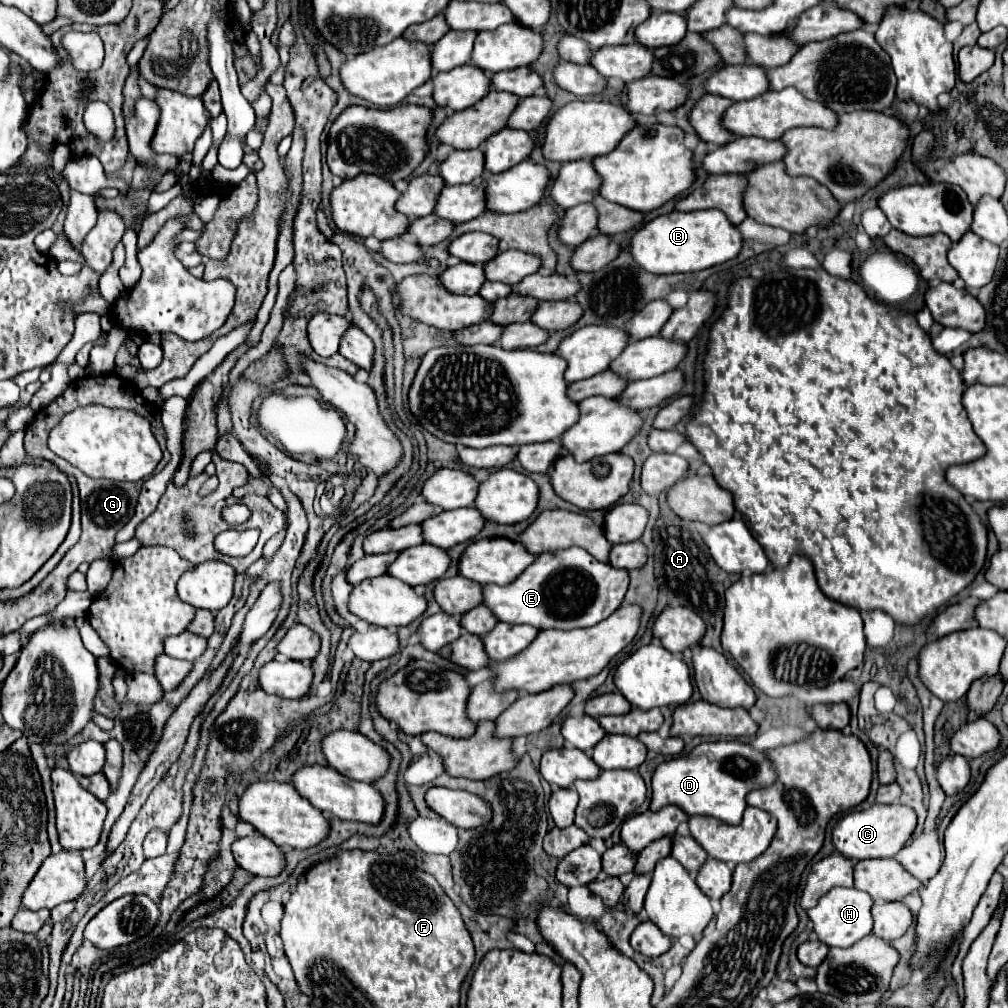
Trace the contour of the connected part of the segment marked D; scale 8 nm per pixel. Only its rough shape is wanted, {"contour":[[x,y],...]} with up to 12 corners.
{"contour":[[706,741],[652,775],[652,811],[738,825],[764,751]]}

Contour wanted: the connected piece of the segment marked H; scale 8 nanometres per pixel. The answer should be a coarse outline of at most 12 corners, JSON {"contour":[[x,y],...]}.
{"contour":[[830,889],[808,909],[828,947],[852,947],[872,933],[872,897]]}

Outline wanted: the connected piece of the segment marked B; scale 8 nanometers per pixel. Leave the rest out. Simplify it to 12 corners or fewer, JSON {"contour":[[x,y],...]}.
{"contour":[[718,209],[672,211],[630,239],[654,275],[734,259],[742,235]]}

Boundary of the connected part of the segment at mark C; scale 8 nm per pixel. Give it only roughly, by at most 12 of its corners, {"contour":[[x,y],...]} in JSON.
{"contour":[[900,803],[844,815],[832,845],[850,861],[894,857],[916,827]]}

